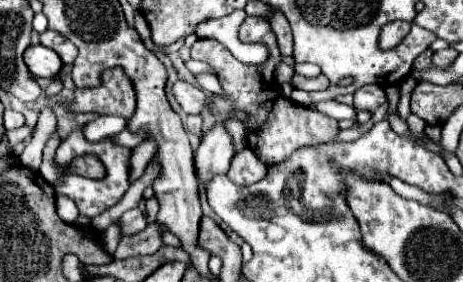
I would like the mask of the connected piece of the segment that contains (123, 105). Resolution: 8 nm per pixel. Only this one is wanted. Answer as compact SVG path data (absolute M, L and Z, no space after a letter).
M121 67L107 69L103 73L103 83L97 89L75 89L75 99L69 105L79 113L99 113L99 115L121 115L131 117L135 111L135 89L131 79L127 79Z

